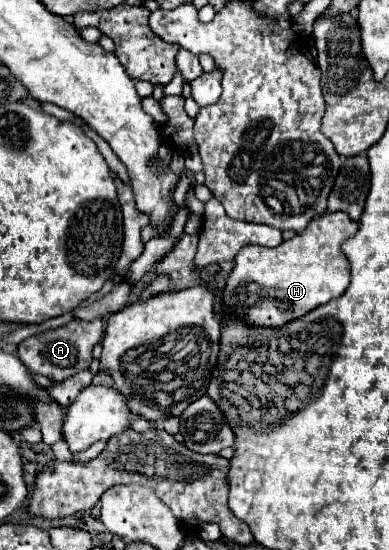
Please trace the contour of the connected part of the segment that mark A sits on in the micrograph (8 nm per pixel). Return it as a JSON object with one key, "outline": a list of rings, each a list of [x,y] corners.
{"outline":[[[95,318],[91,322],[85,320],[71,320],[69,324],[57,328],[57,330],[47,330],[43,334],[35,334],[29,336],[27,340],[23,340],[17,346],[17,356],[19,360],[35,374],[43,374],[49,380],[61,382],[81,370],[87,370],[91,364],[91,350],[93,346],[101,340],[105,330],[105,320],[103,318]]]}

